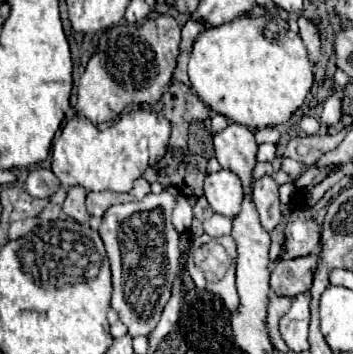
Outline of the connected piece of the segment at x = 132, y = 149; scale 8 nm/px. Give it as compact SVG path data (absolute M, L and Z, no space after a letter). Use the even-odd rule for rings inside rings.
M147 107L133 109L125 113L115 125L107 129L97 129L83 115L75 115L65 123L61 137L53 143L53 173L61 181L63 187L85 187L87 191L115 191L129 193L133 181L143 175L143 171L157 161L161 161L167 153L171 135L171 121L163 117L163 113L151 111Z

